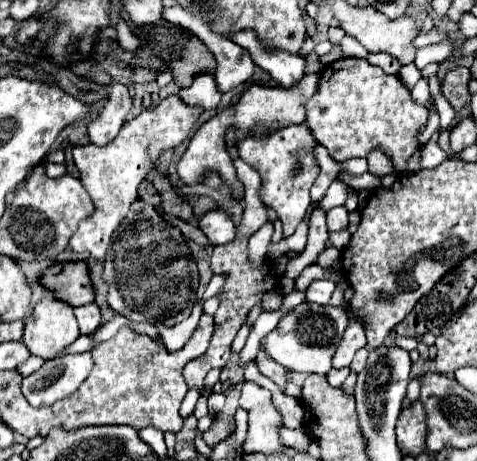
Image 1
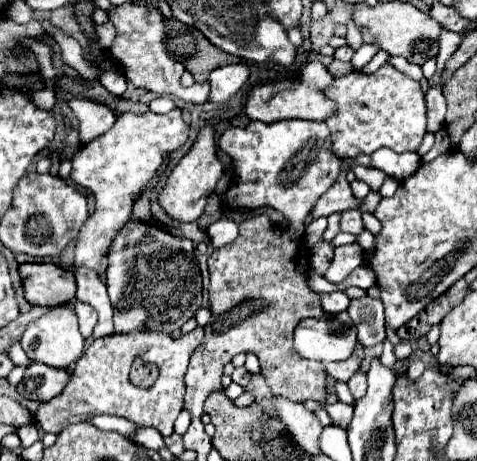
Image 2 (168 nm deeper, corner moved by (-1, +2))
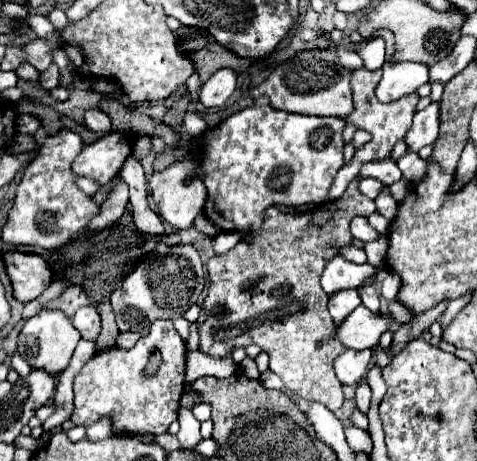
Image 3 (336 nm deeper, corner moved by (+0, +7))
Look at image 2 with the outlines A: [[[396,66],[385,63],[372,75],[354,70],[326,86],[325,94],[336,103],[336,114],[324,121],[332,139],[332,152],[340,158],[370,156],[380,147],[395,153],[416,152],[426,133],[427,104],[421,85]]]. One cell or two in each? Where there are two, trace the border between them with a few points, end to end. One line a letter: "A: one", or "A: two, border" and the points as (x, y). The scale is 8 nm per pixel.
A: one

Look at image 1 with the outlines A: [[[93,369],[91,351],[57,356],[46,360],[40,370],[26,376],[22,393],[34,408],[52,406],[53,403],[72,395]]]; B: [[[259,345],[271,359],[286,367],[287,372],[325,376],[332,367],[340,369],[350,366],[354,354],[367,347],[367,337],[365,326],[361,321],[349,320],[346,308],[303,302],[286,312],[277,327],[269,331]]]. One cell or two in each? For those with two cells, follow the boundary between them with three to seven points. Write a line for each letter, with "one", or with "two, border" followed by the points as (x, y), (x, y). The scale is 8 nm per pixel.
A: one
B: two, border (348, 319), (330, 361), (333, 366)

